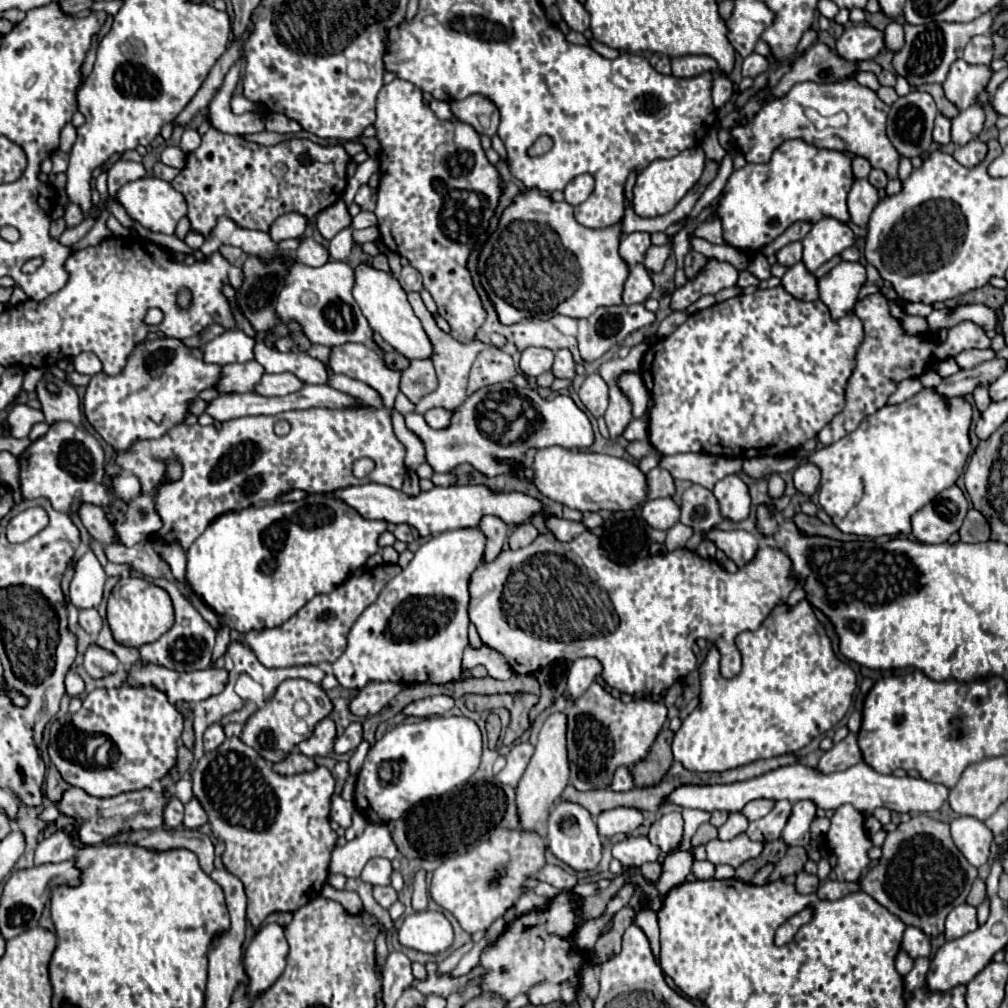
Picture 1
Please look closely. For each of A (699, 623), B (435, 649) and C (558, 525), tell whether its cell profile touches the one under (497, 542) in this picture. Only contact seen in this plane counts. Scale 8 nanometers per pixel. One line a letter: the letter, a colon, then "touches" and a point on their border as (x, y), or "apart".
A: touches (493, 558)
B: touches (485, 541)
C: apart

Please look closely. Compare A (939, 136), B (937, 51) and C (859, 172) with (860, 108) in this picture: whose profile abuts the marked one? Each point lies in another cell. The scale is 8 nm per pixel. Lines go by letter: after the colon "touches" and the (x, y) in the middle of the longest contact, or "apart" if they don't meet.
A: apart
B: apart
C: touches (864, 158)

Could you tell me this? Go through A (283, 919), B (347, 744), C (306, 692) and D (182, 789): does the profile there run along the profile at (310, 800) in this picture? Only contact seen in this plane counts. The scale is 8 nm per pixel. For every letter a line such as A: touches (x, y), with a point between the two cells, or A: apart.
A: touches (272, 913)
B: apart
C: touches (255, 750)
D: touches (191, 785)

